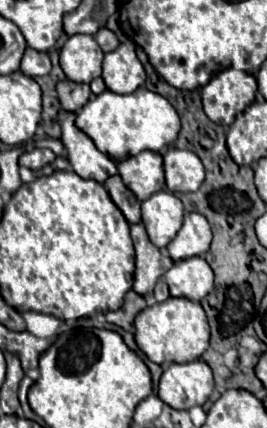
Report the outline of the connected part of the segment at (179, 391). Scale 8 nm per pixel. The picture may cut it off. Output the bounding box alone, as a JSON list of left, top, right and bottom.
[158,360,212,410]

